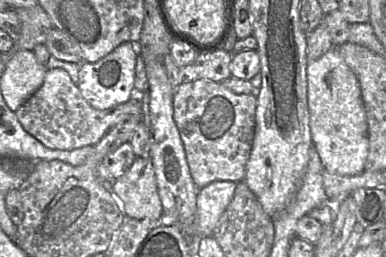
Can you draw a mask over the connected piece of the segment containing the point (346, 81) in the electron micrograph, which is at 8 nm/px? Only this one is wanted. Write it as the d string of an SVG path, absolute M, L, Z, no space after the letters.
M333 47L317 60L308 63L307 85L311 136L314 148L318 153L325 170L341 176L352 176L362 173L365 170L369 154L367 115L358 78L346 64L338 47Z

